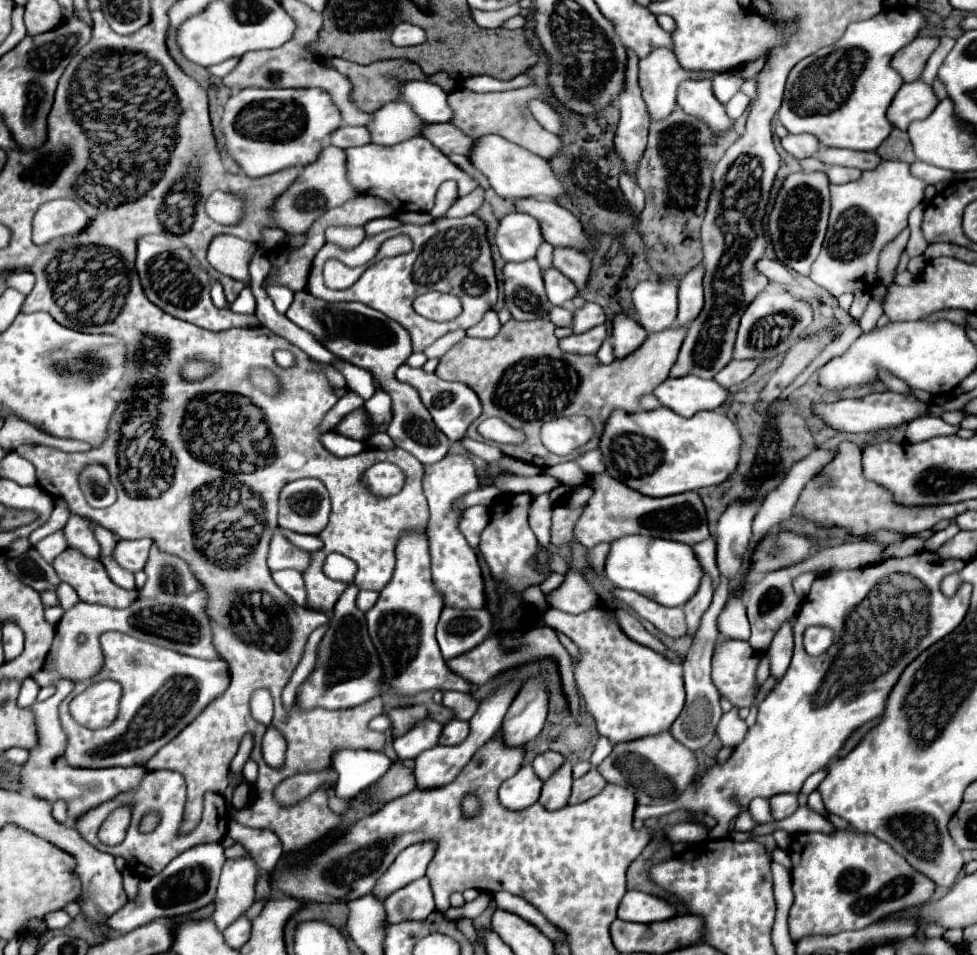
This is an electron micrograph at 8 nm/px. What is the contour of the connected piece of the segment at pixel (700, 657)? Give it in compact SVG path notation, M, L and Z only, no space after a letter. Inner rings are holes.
M721 578L721 584L719 584L719 588L717 588L715 594L713 594L713 602L711 602L709 610L705 612L705 616L703 616L703 620L701 620L701 628L697 630L697 636L693 638L689 656L683 660L687 702L685 702L685 708L683 708L681 716L673 722L671 734L675 736L675 740L679 740L685 748L689 748L689 750L693 750L693 752L705 748L705 746L711 742L711 738L715 736L717 722L719 722L719 718L721 718L721 714L723 714L723 712L721 712L721 706L719 706L719 692L717 692L717 688L715 688L713 682L711 682L711 658L713 658L715 644L717 644L717 640L719 640L717 616L719 616L719 612L723 610L727 598L729 598L729 580Z

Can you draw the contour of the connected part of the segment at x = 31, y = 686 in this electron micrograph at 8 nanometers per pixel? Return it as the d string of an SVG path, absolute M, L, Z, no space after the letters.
M33 678L25 680L25 684L21 686L21 694L19 694L19 706L29 708L37 700L37 694L39 694L39 684Z

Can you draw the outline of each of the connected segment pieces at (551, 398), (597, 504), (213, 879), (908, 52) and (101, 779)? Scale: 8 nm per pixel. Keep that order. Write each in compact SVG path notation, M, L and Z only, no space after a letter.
M545 318L533 322L509 320L501 326L501 332L495 338L465 336L439 360L435 370L441 380L463 382L479 396L483 414L469 426L469 438L481 442L483 438L477 432L477 426L485 418L497 416L509 426L525 432L525 440L521 444L497 444L501 452L537 468L549 468L563 460L575 460L581 454L581 450L577 450L567 458L559 458L541 444L539 428L545 416L561 416L569 410L571 416L587 414L595 424L597 436L601 436L613 410L635 414L641 398L651 394L663 380L667 380L669 368L673 366L673 360L677 360L677 348L681 348L681 340L685 338L685 328L669 328L665 332L649 334L637 352L605 366L597 362L595 356L563 352L553 330L555 326Z
M607 474L587 476L587 484L593 488L593 496L589 498L579 522L575 524L577 540L587 548L593 548L601 542L611 544L613 540L631 534L655 536L655 538L675 540L683 544L697 544L711 536L707 528L705 506L697 492L681 492L673 496L651 498L621 484L619 480L613 480Z
M219 842L199 844L189 848L173 862L169 862L169 866L161 874L141 880L137 900L129 900L121 910L117 910L111 918L107 918L105 926L117 934L125 934L151 920L175 918L209 906L217 892L217 880L223 864L225 864L225 856L223 856L223 846Z
M919 36L895 54L891 66L901 74L901 78L905 82L913 82L921 76L921 72L927 64L927 58L933 54L933 50L937 46L939 46L939 38L935 38L935 36L921 38Z
M61 680L55 684L57 692L45 700L45 702L35 702L31 708L37 716L37 728L39 728L39 746L29 750L29 760L23 764L19 780L23 784L23 790L33 792L35 796L41 796L45 800L67 800L69 802L69 820L75 822L79 820L85 812L97 808L99 804L115 798L121 792L131 792L137 790L142 778L147 774L143 766L113 767L104 769L73 768L65 762L65 744L67 744L67 734L61 728L59 720L59 704L63 698L73 690L73 682Z

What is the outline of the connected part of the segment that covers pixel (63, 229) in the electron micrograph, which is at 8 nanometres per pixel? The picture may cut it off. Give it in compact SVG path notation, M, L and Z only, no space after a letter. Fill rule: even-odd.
M75 200L45 202L33 218L33 242L43 246L59 236L81 232L87 222L87 212Z

